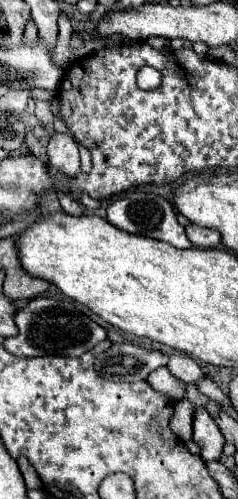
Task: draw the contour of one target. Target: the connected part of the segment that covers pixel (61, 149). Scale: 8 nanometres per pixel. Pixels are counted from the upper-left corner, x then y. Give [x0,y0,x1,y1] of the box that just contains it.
[48,134,80,178]

